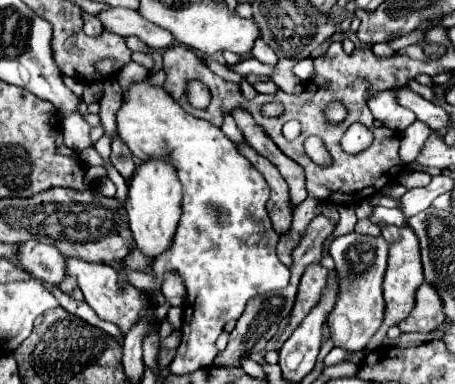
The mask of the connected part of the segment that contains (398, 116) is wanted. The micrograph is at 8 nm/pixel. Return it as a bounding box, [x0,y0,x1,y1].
[368,90,416,132]

